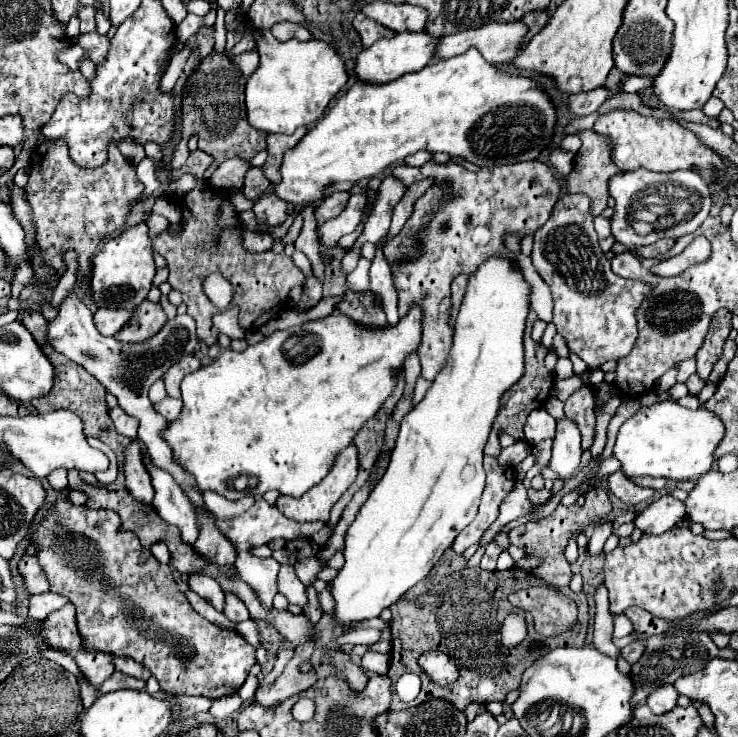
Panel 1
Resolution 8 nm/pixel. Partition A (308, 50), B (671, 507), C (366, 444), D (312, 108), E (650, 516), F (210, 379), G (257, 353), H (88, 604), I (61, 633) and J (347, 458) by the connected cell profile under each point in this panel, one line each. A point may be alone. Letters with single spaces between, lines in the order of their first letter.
A D
B E
C
F G
H
I
J

